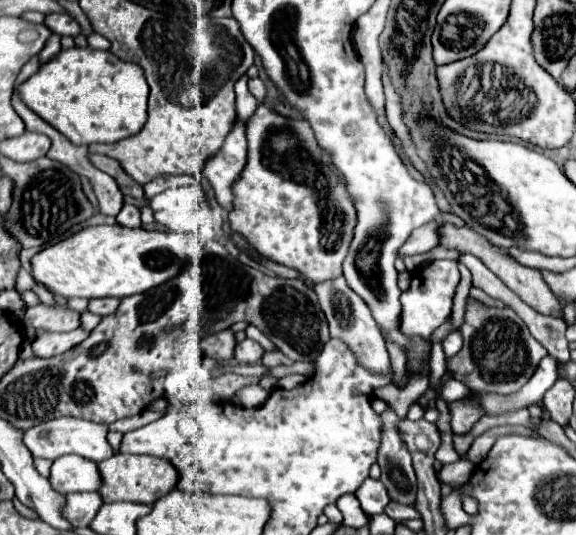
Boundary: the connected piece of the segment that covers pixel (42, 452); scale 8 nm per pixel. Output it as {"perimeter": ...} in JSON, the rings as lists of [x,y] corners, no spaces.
{"perimeter":[[[54,418],[48,422],[42,422],[34,428],[28,428],[24,432],[24,446],[30,450],[30,454],[34,454],[34,458],[48,458],[48,460],[56,460],[64,454],[78,454],[82,458],[110,458],[114,452],[106,440],[108,434],[108,426],[106,424],[96,424],[96,422],[88,422],[88,420],[80,420],[80,418]]]}

